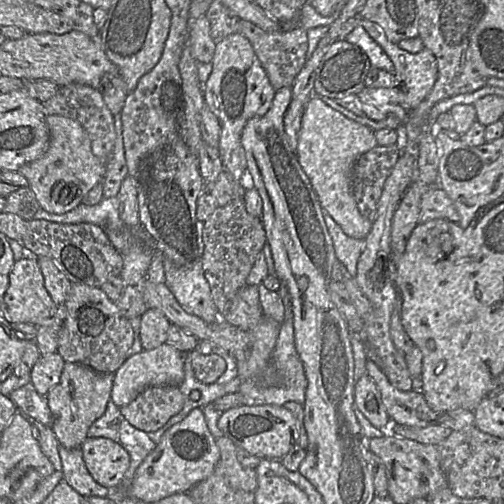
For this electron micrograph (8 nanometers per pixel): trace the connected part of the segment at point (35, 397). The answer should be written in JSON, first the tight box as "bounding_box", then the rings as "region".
{"bounding_box":[9,383,52,426],"region":[[[28,383],[14,390],[9,398],[14,402],[18,411],[35,421],[49,426],[52,422],[52,413],[45,396],[40,395],[32,383]]]}

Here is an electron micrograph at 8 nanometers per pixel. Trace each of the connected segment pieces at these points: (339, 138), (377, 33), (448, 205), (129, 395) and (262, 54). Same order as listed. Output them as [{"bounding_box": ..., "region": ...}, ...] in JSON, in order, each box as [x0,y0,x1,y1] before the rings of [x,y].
[{"bounding_box":[298,97,377,239],"region":[[[313,97],[306,105],[298,136],[299,163],[309,177],[323,210],[346,235],[356,239],[364,239],[369,234],[372,221],[365,218],[357,207],[350,188],[350,175],[357,159],[377,145],[375,131],[334,110],[321,97]]]},{"bounding_box":[361,18,437,112],"region":[[[362,18],[361,24],[393,62],[394,75],[400,83],[400,104],[408,112],[413,111],[428,96],[437,80],[435,56],[428,49],[416,54],[404,51],[389,41],[378,24]]]},{"bounding_box":[420,186,460,223],"region":[[[439,186],[432,187],[422,198],[420,223],[433,219],[448,219],[454,223],[459,223],[460,221],[460,215],[453,201]]]},{"bounding_box":[111,343,185,407],"region":[[[164,343],[152,350],[143,350],[128,357],[113,376],[111,401],[118,407],[132,402],[145,388],[158,385],[178,386],[184,380],[185,354],[175,347]]]},{"bounding_box":[237,19,308,91],"region":[[[240,19],[237,32],[250,41],[271,85],[276,91],[284,87],[290,87],[293,84],[308,59],[306,30],[298,27],[289,30],[267,31],[252,22]]]}]

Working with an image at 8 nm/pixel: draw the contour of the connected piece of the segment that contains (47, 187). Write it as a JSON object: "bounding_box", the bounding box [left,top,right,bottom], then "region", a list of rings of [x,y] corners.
{"bounding_box":[18,115,106,214],"region":[[[48,115],[48,116],[46,116],[46,124],[47,124],[47,127],[49,130],[49,137],[50,137],[48,149],[41,157],[24,164],[18,171],[28,180],[28,186],[35,194],[35,197],[36,197],[41,209],[44,209],[50,213],[63,214],[63,213],[66,213],[66,212],[72,210],[73,208],[78,206],[80,203],[82,203],[82,200],[85,197],[85,195],[99,181],[103,180],[103,183],[104,183],[106,164],[104,164],[104,162],[99,157],[97,157],[93,154],[92,147],[91,147],[91,140],[90,140],[87,132],[84,130],[84,128],[77,121],[67,118],[67,117],[64,117],[64,116],[61,116],[61,115]]]}

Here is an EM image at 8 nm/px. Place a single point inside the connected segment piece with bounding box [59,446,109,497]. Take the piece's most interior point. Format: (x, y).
(75, 473)

